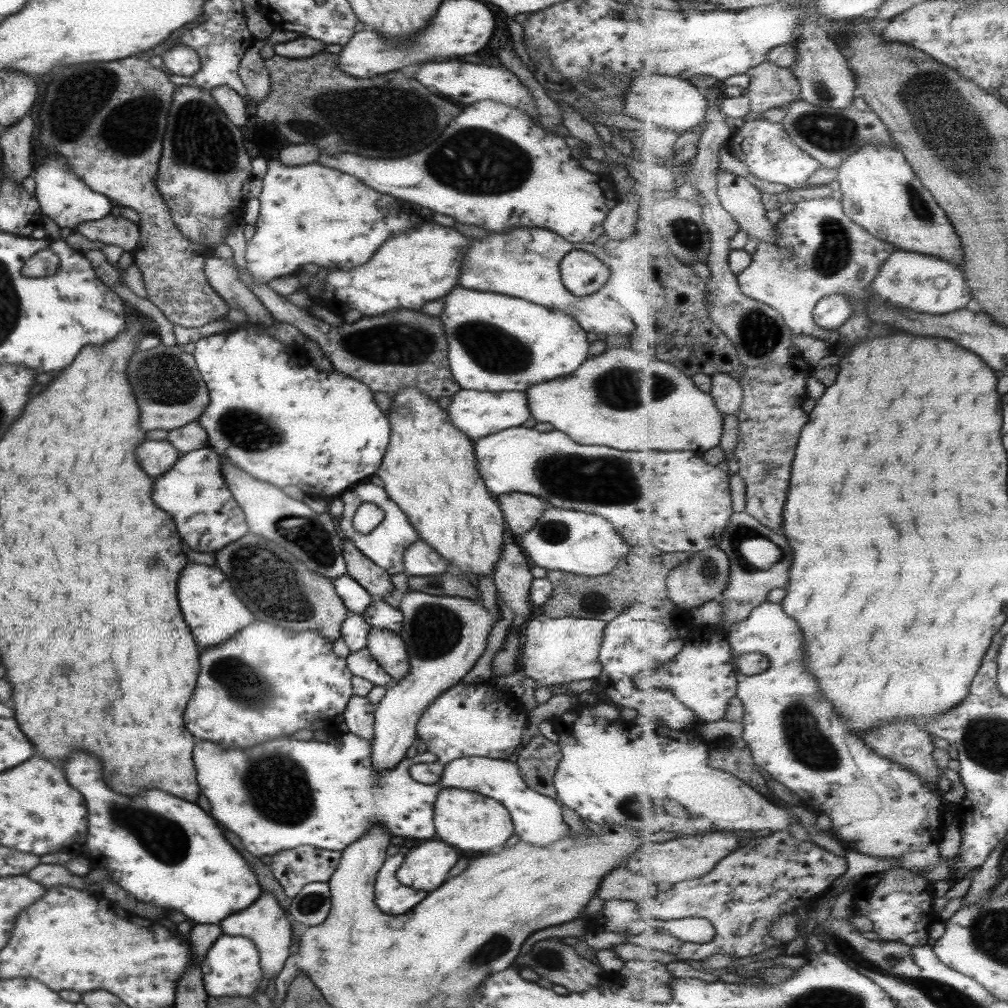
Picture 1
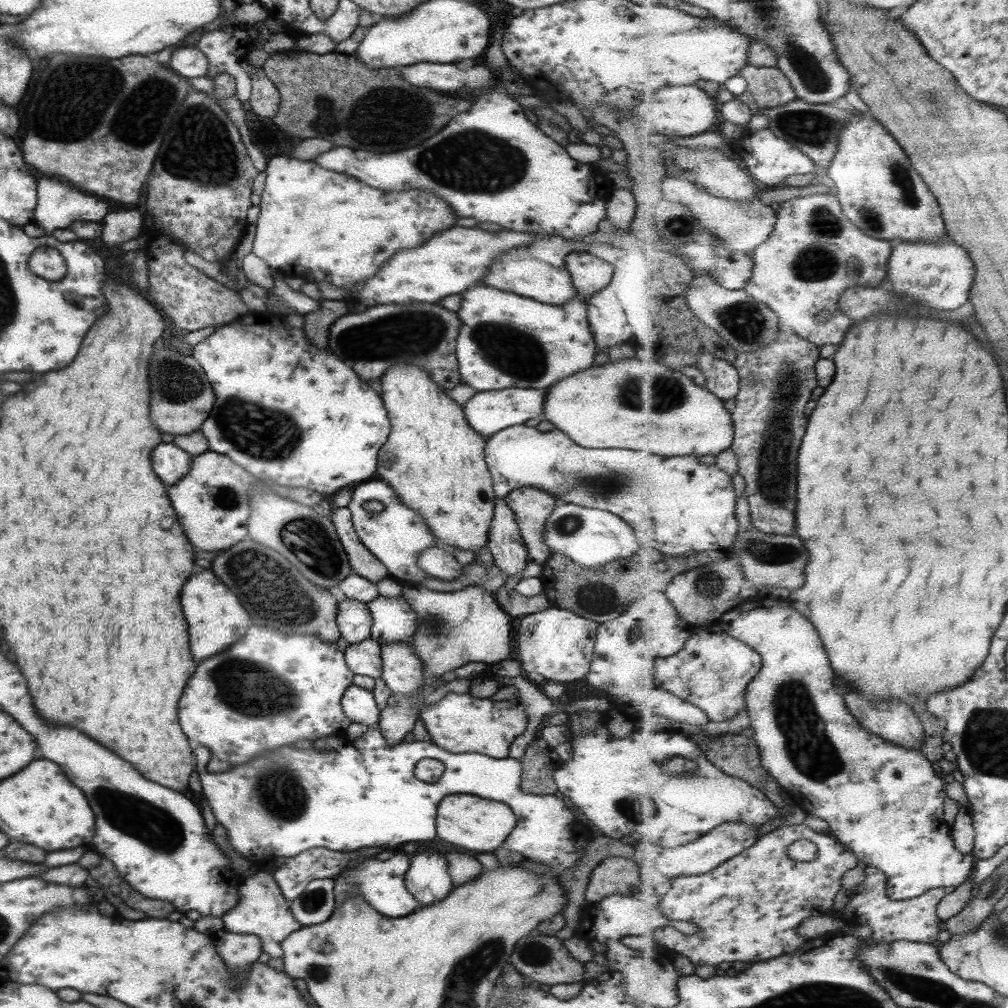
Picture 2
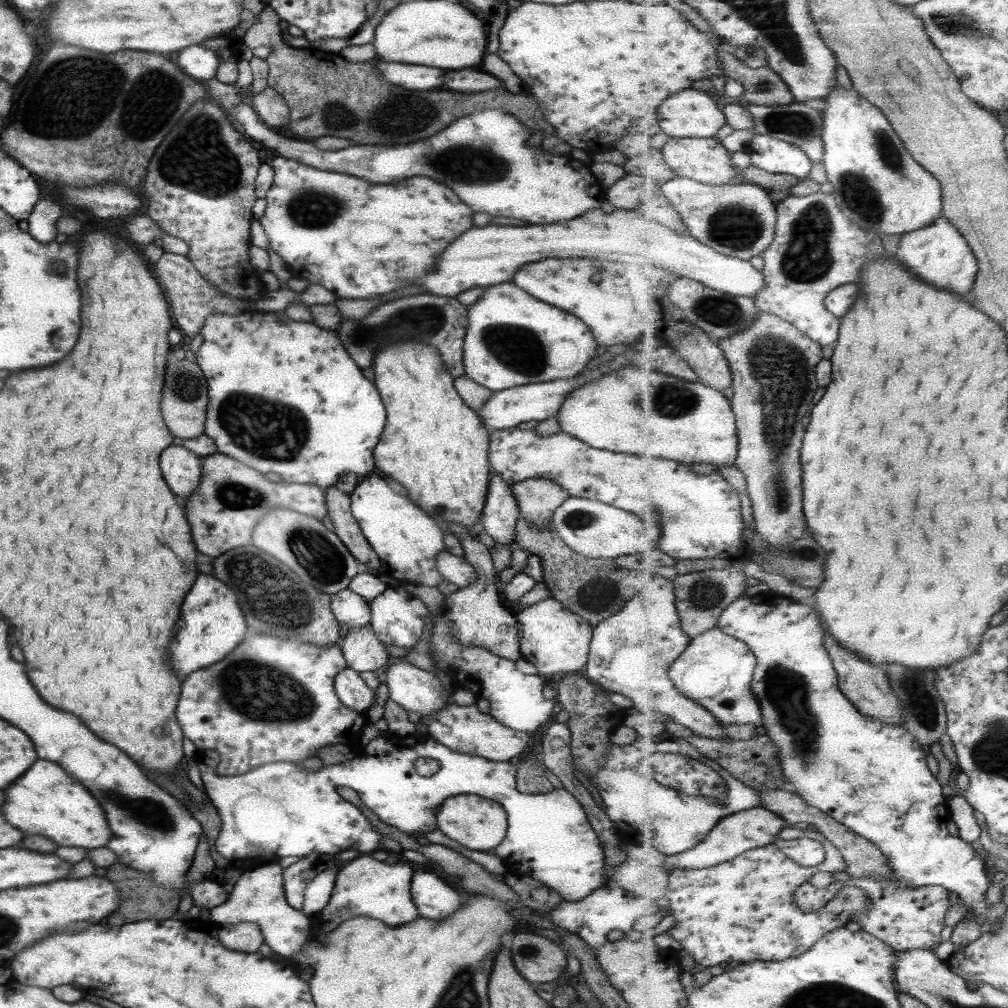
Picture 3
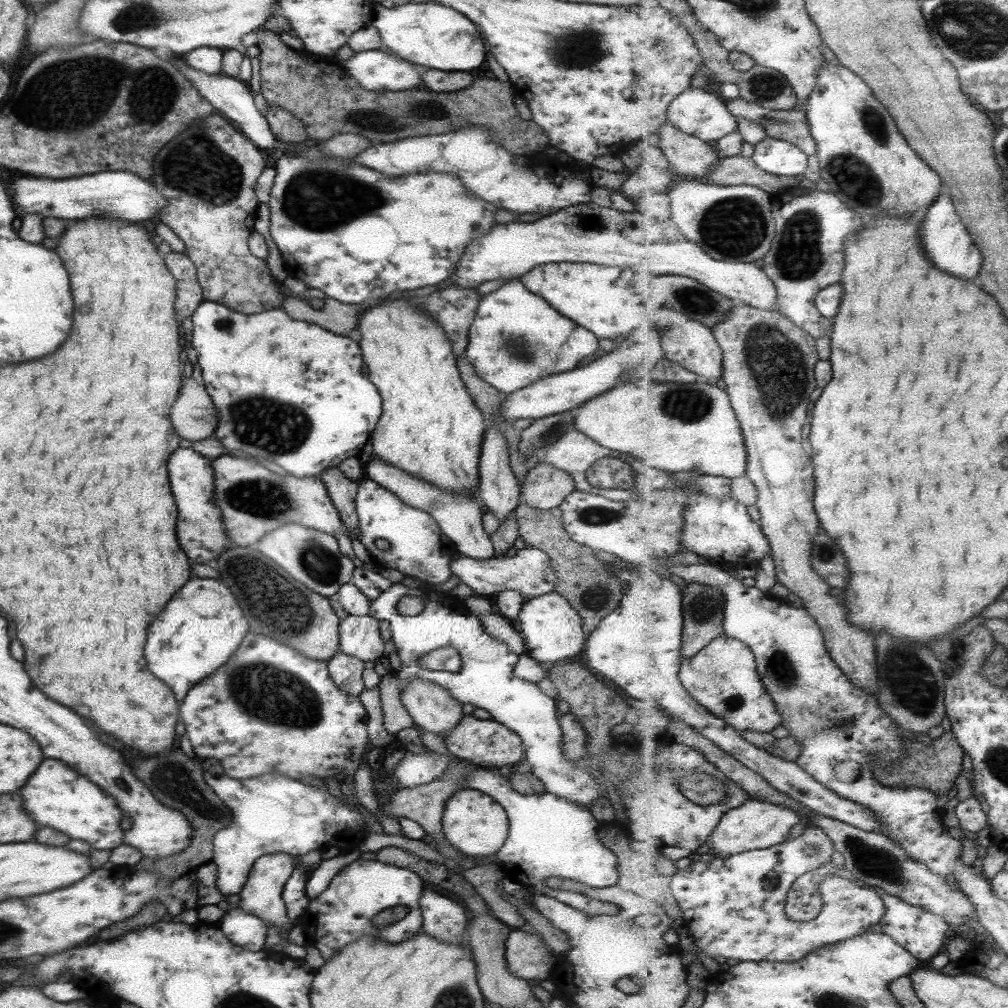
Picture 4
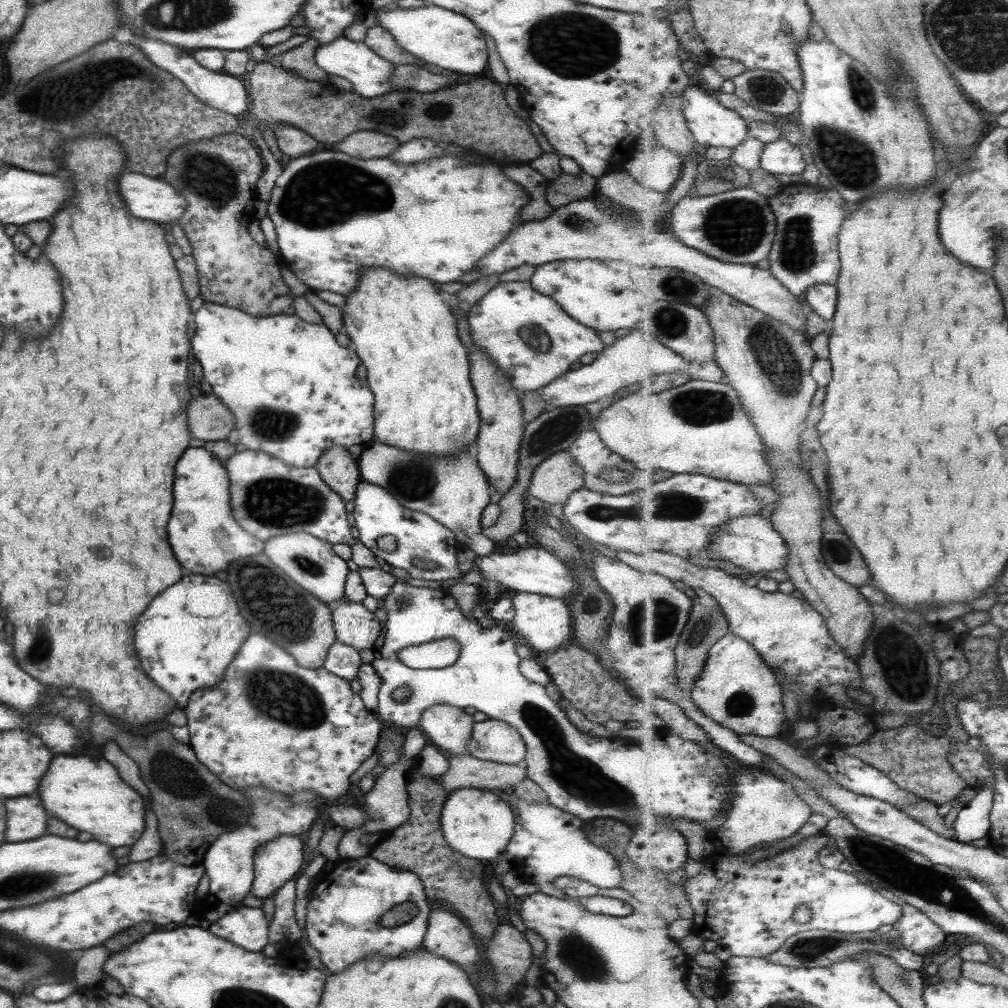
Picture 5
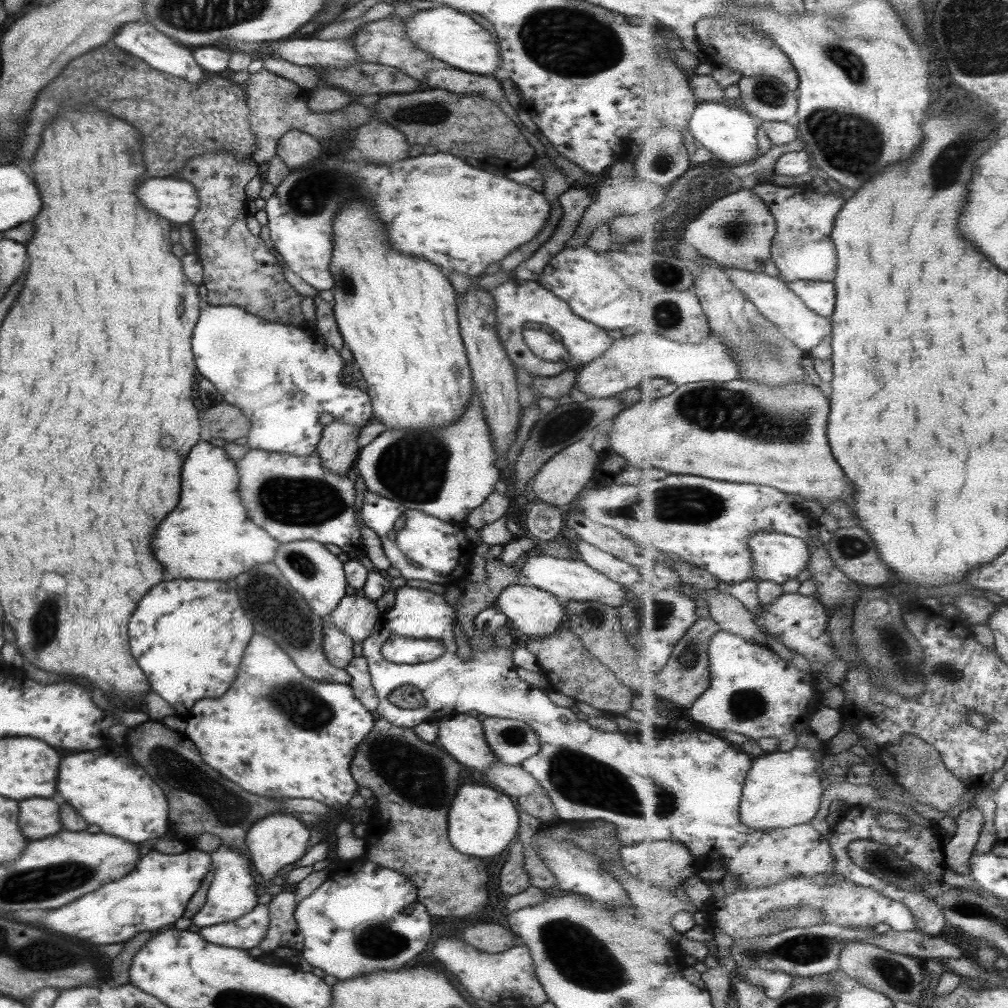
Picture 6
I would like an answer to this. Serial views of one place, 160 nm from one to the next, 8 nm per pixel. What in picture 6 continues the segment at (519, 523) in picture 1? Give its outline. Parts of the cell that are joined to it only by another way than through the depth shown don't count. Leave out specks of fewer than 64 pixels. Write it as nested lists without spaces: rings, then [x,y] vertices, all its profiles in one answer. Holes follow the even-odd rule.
[[[582,440],[571,444],[539,467],[531,484],[534,495],[541,502],[556,507],[573,502],[577,494],[584,489],[584,485],[593,478],[598,458],[600,453],[597,454],[591,450],[590,444],[585,444]]]

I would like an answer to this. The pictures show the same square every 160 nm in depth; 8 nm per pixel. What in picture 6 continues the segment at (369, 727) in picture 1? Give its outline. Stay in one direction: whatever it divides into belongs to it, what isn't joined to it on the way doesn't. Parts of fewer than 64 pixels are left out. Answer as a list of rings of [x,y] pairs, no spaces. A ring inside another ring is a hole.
[[[327,620],[322,624],[321,636],[322,651],[327,662],[342,671],[342,668],[353,658],[351,653],[353,641]]]

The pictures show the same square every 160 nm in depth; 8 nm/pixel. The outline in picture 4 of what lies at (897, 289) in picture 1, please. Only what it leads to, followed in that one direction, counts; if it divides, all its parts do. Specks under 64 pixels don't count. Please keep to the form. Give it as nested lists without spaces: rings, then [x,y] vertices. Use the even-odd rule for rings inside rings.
[[[943,191],[941,196],[937,197],[935,204],[931,205],[927,210],[927,218],[923,222],[923,246],[929,254],[929,258],[935,262],[937,268],[953,274],[953,276],[959,276],[959,278],[977,278],[979,276],[979,270],[981,270],[981,264],[983,264],[983,256],[979,252],[979,248],[973,244],[972,234],[966,229],[964,222],[961,220],[956,206],[953,202],[952,196],[946,191]]]

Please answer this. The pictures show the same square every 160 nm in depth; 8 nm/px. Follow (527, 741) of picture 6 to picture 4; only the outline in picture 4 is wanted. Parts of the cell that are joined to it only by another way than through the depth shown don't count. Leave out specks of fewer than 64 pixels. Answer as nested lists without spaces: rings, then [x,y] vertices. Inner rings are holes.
[[[470,714],[462,715],[462,719],[444,738],[447,750],[457,758],[469,761],[473,765],[499,769],[501,766],[513,766],[523,758],[523,747],[520,738],[508,728],[489,719],[477,719]]]

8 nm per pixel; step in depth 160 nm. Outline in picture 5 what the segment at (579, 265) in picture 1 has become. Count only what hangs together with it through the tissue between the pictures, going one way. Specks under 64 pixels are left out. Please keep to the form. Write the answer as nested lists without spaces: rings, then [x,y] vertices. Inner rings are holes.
[[[499,281],[482,294],[468,310],[466,320],[473,344],[477,345],[502,373],[509,375],[510,384],[518,394],[523,391],[537,391],[567,372],[569,364],[575,362],[579,356],[587,352],[601,352],[604,346],[599,342],[595,330],[581,326],[565,314],[558,302],[533,290],[529,281]],[[521,328],[543,330],[550,340],[549,349],[541,353],[529,348],[519,336]]]

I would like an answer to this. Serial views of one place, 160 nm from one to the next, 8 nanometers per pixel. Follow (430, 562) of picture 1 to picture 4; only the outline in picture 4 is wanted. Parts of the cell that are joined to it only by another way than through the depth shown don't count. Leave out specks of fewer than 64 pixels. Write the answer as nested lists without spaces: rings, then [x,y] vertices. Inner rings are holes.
[[[531,547],[516,550],[511,558],[507,558],[505,554],[481,560],[460,557],[450,562],[449,568],[461,583],[473,590],[477,596],[483,597],[511,589],[516,590],[524,599],[530,599],[552,592],[558,583],[557,575],[545,552]]]

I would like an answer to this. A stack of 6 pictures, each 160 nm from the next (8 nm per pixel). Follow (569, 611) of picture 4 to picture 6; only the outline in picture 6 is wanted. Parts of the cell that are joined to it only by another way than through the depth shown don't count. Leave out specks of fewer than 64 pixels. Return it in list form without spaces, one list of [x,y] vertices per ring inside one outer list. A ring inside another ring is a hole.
[[[522,583],[501,590],[494,606],[527,636],[544,637],[563,624],[564,608],[559,600],[551,593]]]

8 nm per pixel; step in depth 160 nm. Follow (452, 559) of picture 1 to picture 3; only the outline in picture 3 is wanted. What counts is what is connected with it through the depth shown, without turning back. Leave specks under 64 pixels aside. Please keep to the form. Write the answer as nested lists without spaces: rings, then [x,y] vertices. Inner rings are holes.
[[[409,339],[379,347],[372,356],[371,370],[375,388],[385,407],[386,420],[379,442],[375,444],[373,458],[375,470],[393,481],[400,492],[435,522],[457,523],[471,527],[481,515],[484,531],[495,544],[514,548],[515,523],[520,517],[510,486],[490,472],[488,461],[488,434],[477,413],[469,408],[457,394],[453,379],[437,349]]]

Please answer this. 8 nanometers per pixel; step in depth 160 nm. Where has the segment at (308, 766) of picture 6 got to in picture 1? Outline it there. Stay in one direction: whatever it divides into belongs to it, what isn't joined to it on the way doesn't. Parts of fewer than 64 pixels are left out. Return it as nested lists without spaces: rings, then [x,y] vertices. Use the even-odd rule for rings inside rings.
[[[251,622],[247,628],[243,628],[241,632],[234,634],[229,640],[221,642],[221,644],[201,650],[198,656],[199,672],[196,678],[195,689],[191,693],[191,698],[187,699],[187,706],[183,710],[183,722],[185,722],[185,730],[189,730],[191,736],[201,740],[208,740],[225,746],[226,748],[244,749],[247,747],[261,744],[261,742],[269,742],[273,738],[281,738],[281,736],[291,736],[297,730],[317,730],[326,722],[340,720],[341,714],[344,711],[345,705],[352,694],[351,677],[352,674],[346,665],[346,659],[337,657],[331,651],[332,641],[328,641],[315,630],[308,628],[300,631],[285,630],[279,626],[271,626],[265,622]]]

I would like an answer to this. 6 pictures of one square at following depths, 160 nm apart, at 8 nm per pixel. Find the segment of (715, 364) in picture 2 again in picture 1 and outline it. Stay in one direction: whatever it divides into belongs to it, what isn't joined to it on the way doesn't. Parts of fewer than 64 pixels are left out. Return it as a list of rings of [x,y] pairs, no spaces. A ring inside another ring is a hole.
[[[717,373],[712,376],[710,394],[715,399],[721,414],[735,415],[740,413],[744,402],[744,393],[740,383],[733,375]]]

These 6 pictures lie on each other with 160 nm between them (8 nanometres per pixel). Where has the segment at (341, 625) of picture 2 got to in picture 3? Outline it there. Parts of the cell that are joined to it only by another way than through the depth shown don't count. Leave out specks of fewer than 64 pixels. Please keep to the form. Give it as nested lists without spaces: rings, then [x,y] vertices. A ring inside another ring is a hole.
[[[347,587],[330,595],[330,609],[336,620],[346,624],[348,628],[365,626],[370,619],[368,602]]]

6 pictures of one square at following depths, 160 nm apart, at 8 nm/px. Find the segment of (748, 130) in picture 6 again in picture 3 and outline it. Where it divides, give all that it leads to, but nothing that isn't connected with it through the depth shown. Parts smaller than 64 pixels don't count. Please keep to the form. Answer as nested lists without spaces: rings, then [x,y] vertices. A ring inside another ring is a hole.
[[[681,90],[677,94],[673,94],[663,102],[658,109],[658,114],[661,119],[661,128],[663,137],[677,138],[711,138],[714,137],[725,124],[728,124],[728,119],[725,116],[724,109],[719,101],[715,101],[713,96],[709,96],[707,91]]]

